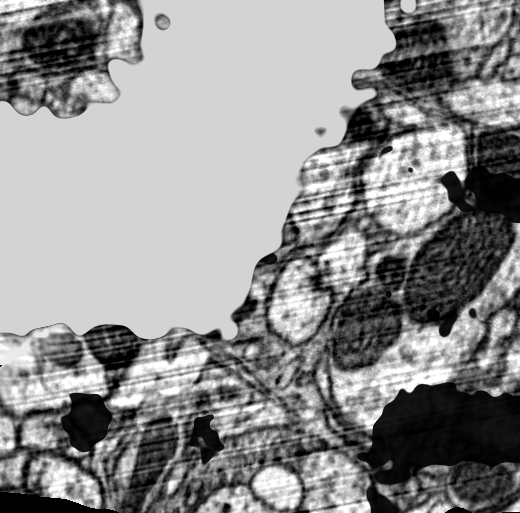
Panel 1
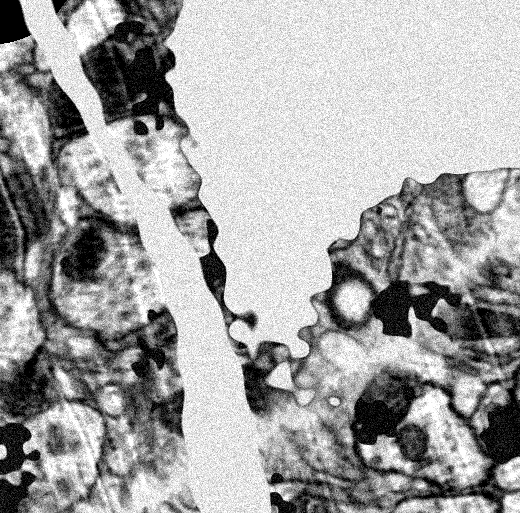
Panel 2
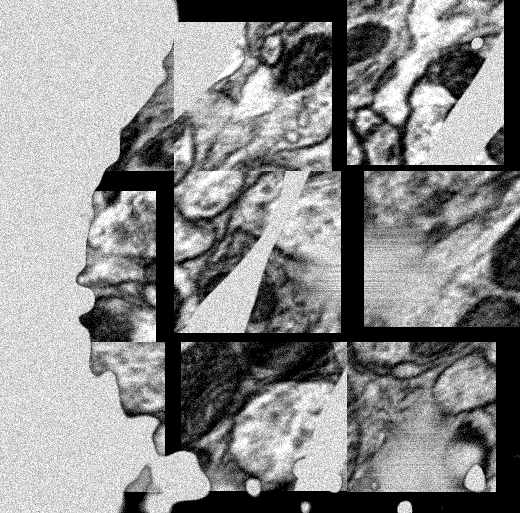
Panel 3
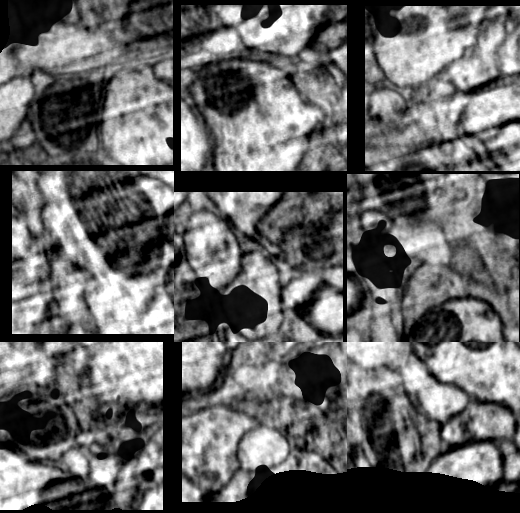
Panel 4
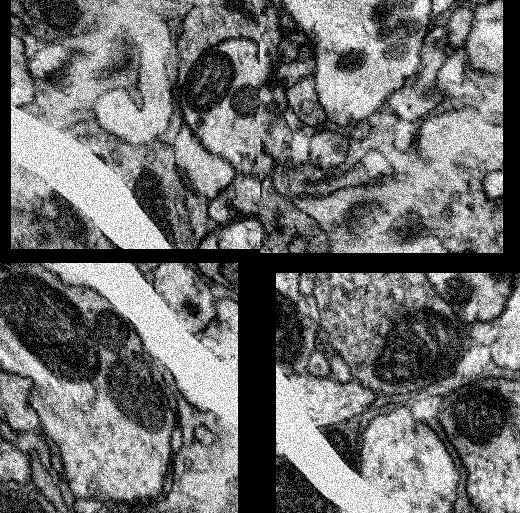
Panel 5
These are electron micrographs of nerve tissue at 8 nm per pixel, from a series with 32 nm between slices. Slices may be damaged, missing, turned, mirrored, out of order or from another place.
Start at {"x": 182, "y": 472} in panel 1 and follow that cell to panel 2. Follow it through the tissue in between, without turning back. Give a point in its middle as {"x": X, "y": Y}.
{"x": 496, "y": 296}

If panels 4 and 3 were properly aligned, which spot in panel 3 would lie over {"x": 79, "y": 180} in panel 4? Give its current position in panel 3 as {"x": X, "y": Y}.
{"x": 209, "y": 353}

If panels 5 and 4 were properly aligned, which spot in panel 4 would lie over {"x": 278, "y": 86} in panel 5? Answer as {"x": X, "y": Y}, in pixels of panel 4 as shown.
{"x": 323, "y": 47}

